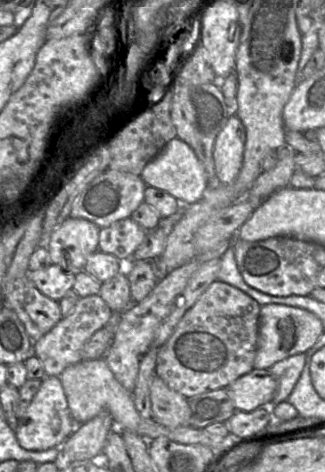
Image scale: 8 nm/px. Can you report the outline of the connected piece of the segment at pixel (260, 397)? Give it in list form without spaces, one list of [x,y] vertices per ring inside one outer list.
[[[253,369],[227,388],[236,411],[253,411],[269,405],[277,391],[277,381],[269,369]]]

